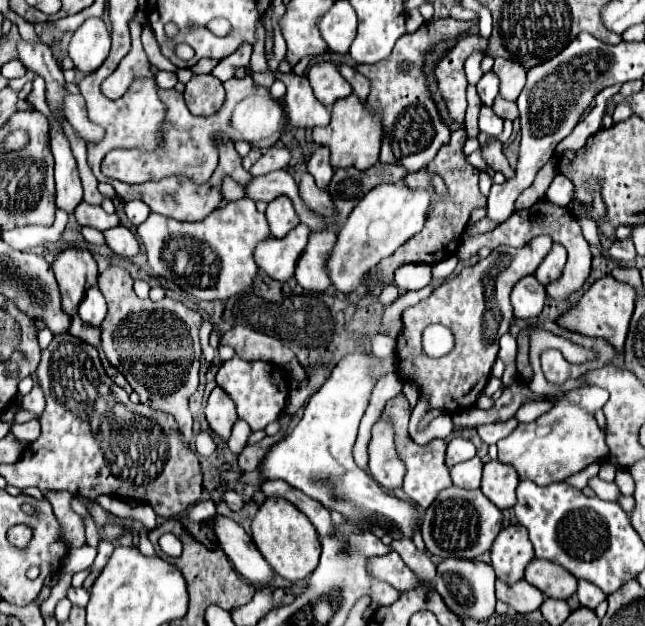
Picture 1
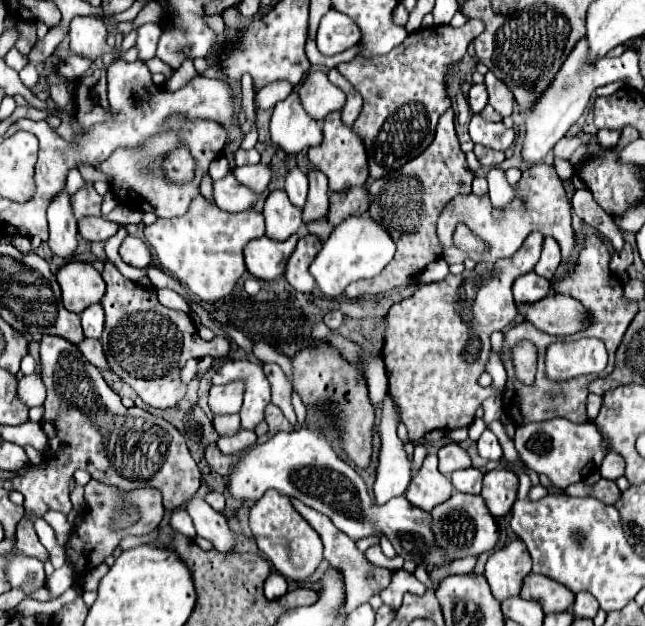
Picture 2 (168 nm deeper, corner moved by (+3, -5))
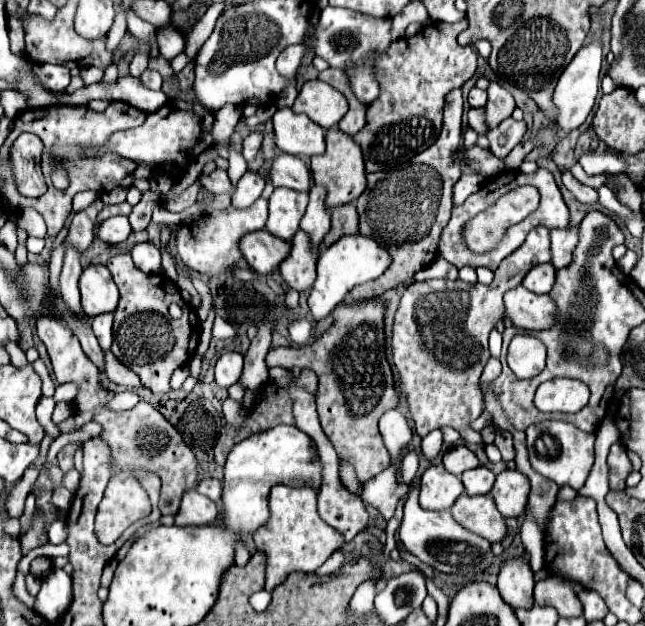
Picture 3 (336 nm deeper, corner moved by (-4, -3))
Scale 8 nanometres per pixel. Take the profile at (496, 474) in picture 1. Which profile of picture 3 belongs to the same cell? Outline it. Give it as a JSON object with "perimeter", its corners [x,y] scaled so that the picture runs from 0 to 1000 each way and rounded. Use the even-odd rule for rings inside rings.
{"perimeter":[[[783,749],[771,759],[761,794],[780,826],[805,826],[814,816],[820,765],[802,749]]]}

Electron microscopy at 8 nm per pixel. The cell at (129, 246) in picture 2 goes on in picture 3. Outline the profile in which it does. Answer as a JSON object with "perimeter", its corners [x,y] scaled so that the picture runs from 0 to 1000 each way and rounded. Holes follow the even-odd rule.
{"perimeter":[[[212,388],[203,398],[206,420],[228,439],[250,436],[250,401],[237,388]]]}

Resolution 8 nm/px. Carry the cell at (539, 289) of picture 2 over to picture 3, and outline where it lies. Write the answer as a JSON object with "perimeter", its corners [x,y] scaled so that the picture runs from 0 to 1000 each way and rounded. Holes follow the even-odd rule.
{"perimeter":[[[842,420],[842,423],[826,427],[811,446],[811,455],[833,471],[851,468],[857,462],[857,452],[860,452],[860,430],[854,420]]]}

